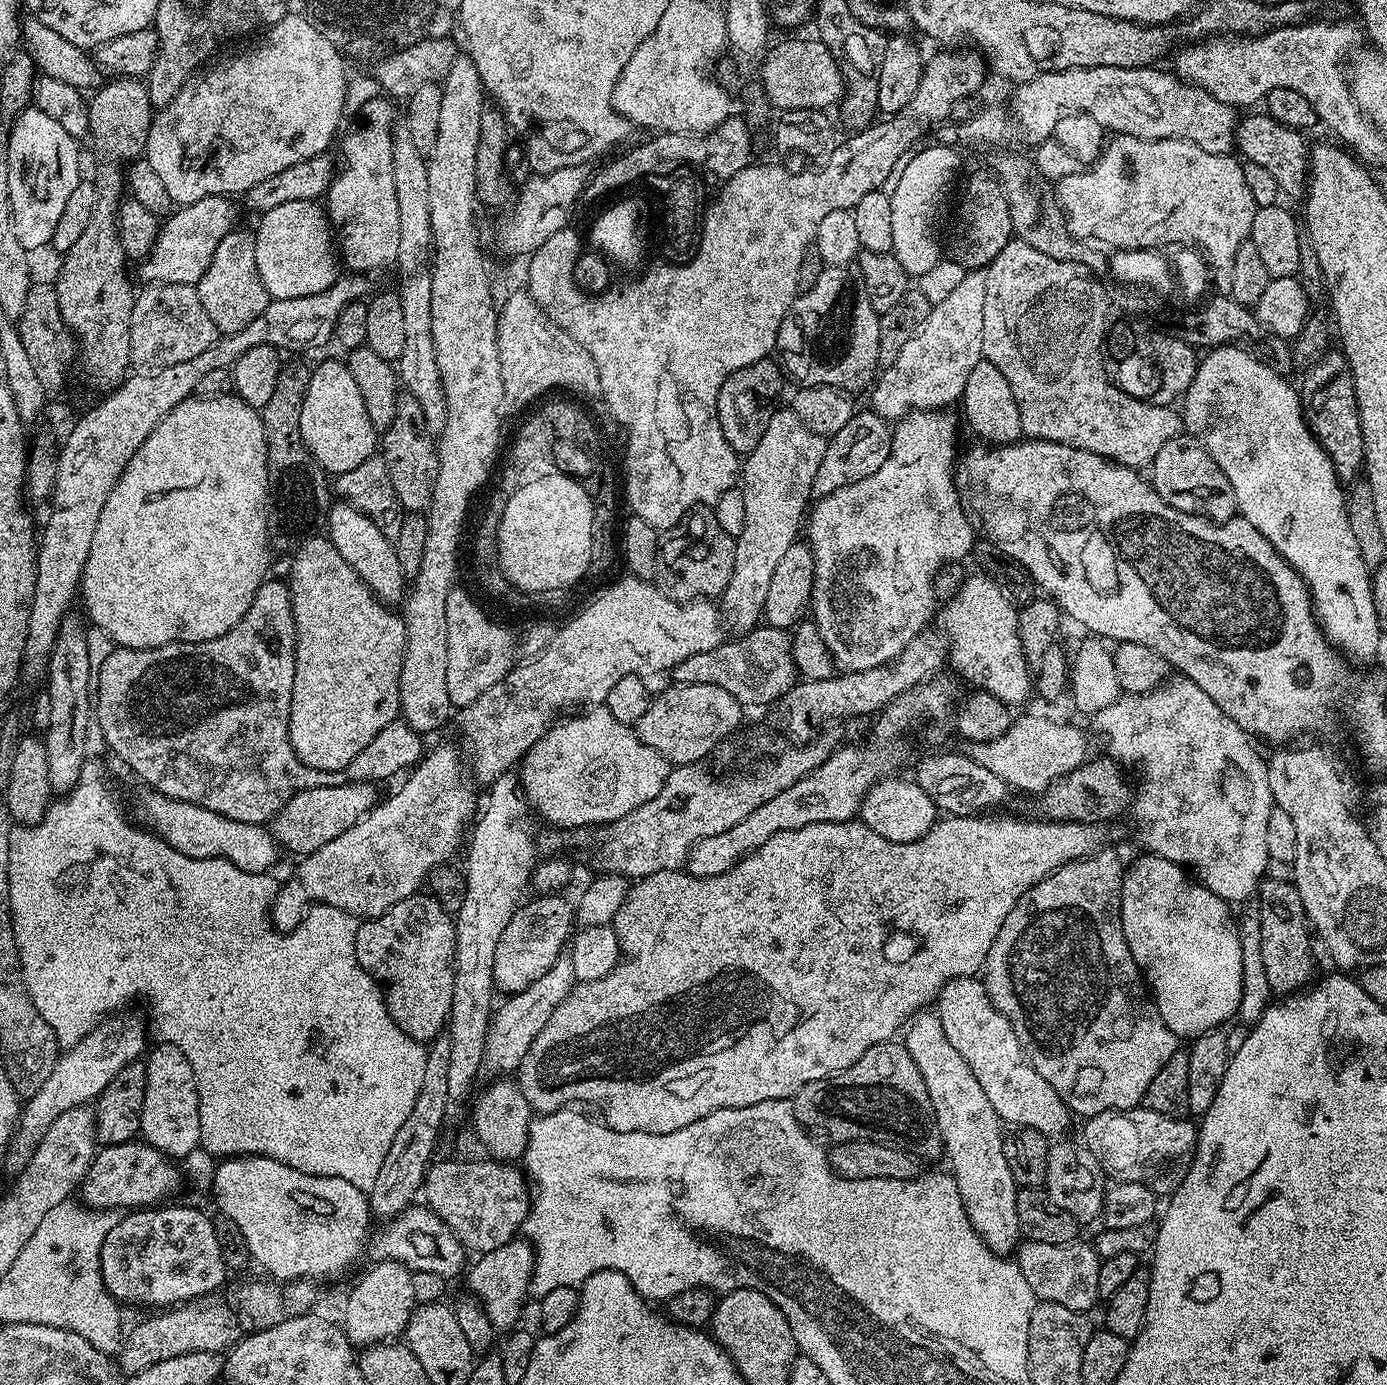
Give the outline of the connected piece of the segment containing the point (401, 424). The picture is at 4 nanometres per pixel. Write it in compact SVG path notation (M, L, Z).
M401 395L396 404L394 422L382 432L382 455L386 462L386 470L390 470L390 483L394 485L394 494L398 494L398 502L404 507L405 513L420 514L430 506L434 494L434 482L438 478L437 451L438 444L426 426L422 406L418 406L418 402L412 396Z

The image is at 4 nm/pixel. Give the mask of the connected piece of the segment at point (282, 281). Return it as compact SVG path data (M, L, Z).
M310 200L282 202L282 206L274 206L274 210L263 213L259 220L260 225L254 228L256 261L258 262L258 274L271 299L306 298L306 294L322 294L322 290L326 290L336 281L338 248L334 243L334 232L330 227L325 209L319 203Z

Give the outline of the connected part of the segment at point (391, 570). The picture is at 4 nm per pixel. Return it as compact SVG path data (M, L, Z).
M347 502L333 503L329 507L326 523L326 535L334 542L334 550L338 550L338 554L342 554L346 562L350 562L366 587L384 604L403 605L406 599L406 577L398 562L395 543L388 540L386 534L382 534L382 530L378 530L378 526L374 526L374 522L366 518L366 514Z

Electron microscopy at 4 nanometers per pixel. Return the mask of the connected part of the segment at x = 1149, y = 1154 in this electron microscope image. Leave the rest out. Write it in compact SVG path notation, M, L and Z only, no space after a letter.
M1143 1106L1103 1112L1083 1121L1082 1143L1098 1158L1105 1177L1125 1184L1141 1184L1157 1194L1171 1194L1184 1181L1194 1162L1198 1128L1190 1121L1158 1114Z

